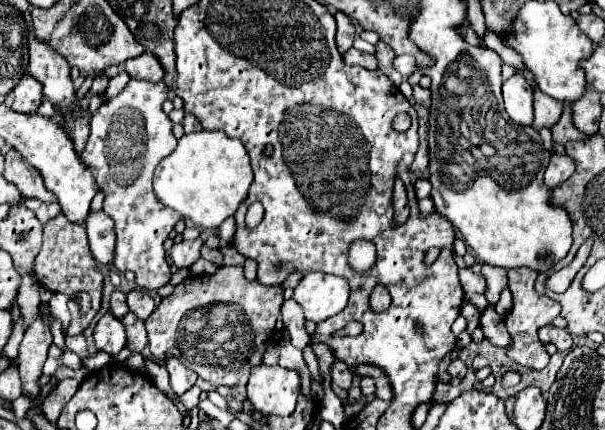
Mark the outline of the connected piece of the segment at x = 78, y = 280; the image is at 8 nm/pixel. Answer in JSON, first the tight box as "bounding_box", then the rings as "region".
{"bounding_box":[33,215,103,335],"region":[[[63,215],[55,217],[53,221],[49,221],[43,227],[43,247],[35,259],[33,265],[33,275],[37,279],[37,283],[53,293],[65,293],[65,295],[73,295],[79,291],[89,293],[91,297],[91,309],[87,315],[81,315],[77,309],[71,309],[73,321],[69,325],[69,335],[81,335],[91,321],[95,319],[95,315],[101,309],[101,299],[103,299],[103,273],[99,271],[91,249],[89,249],[89,241],[85,235],[85,225],[81,223],[71,223],[67,221]]]}

